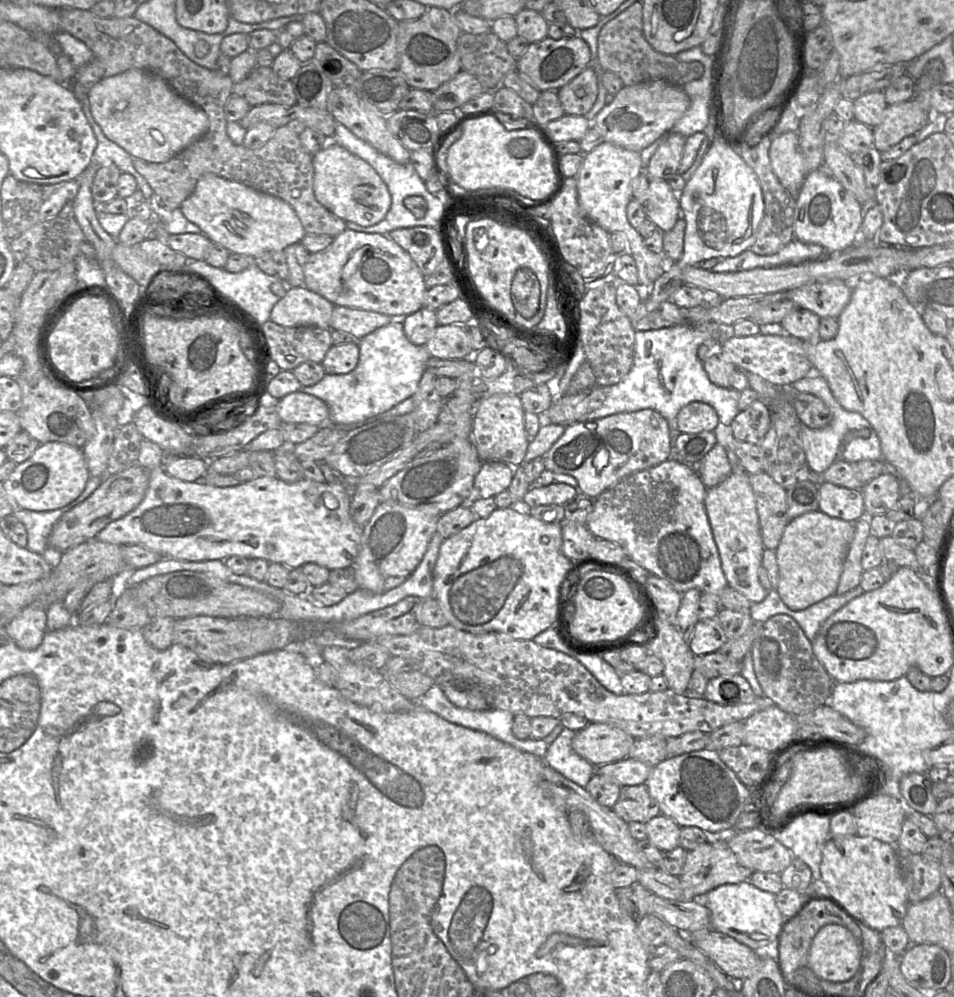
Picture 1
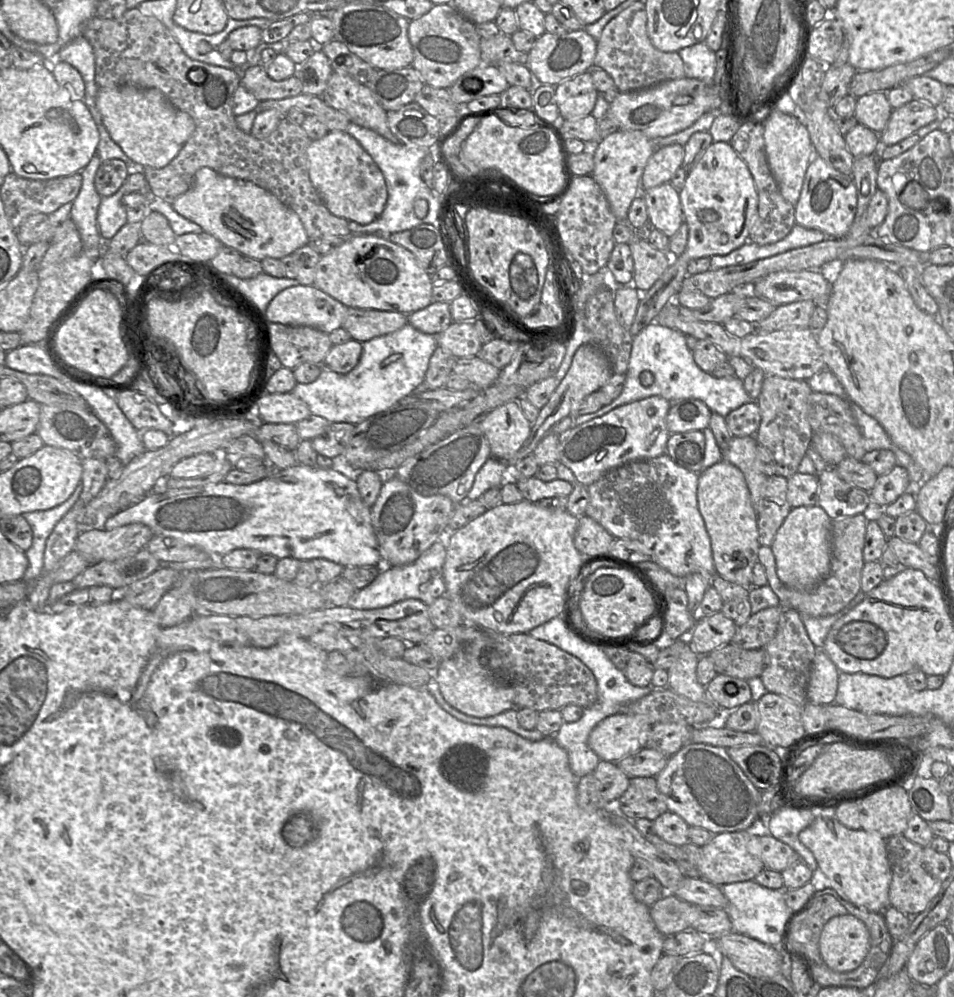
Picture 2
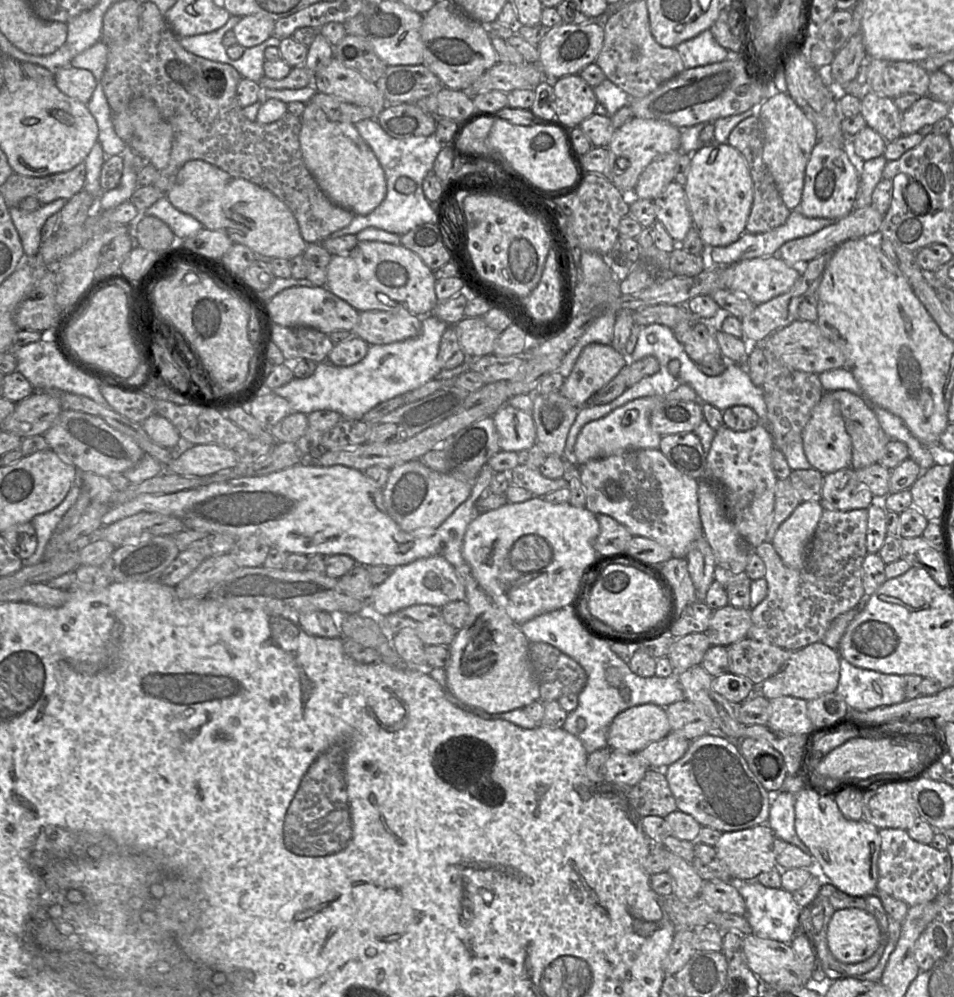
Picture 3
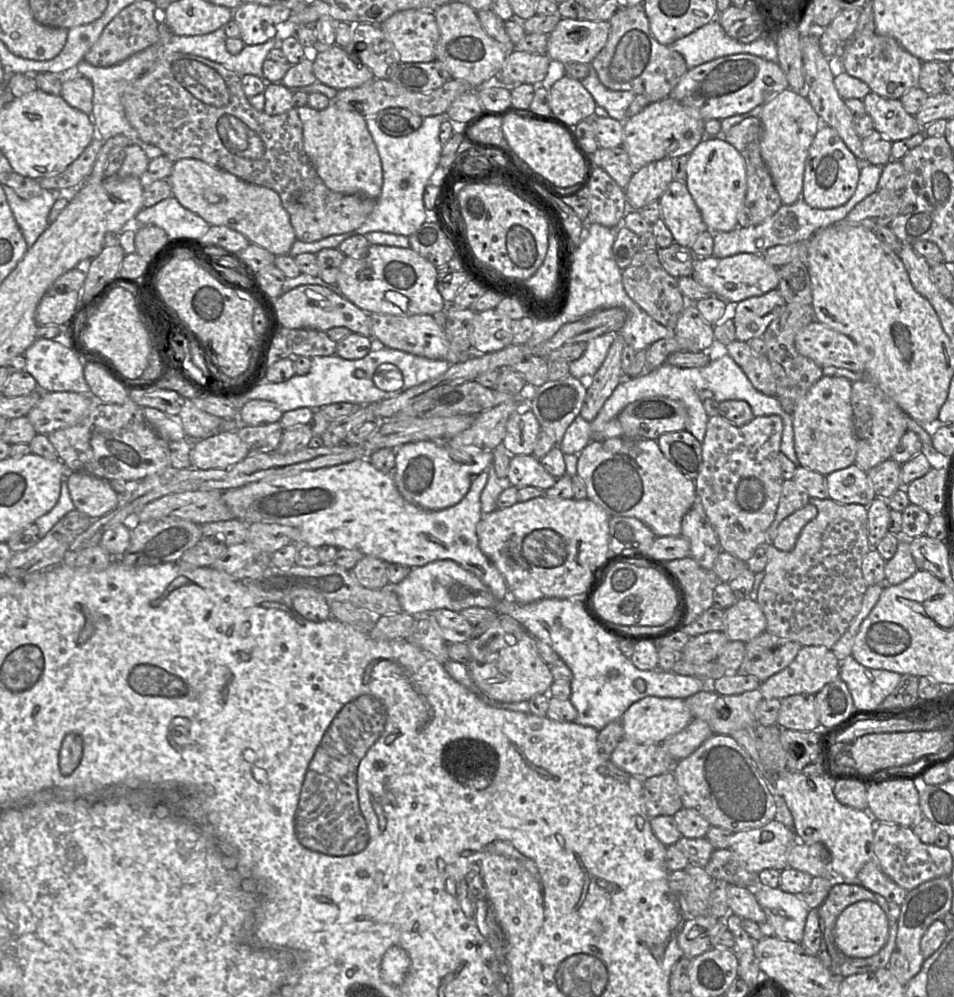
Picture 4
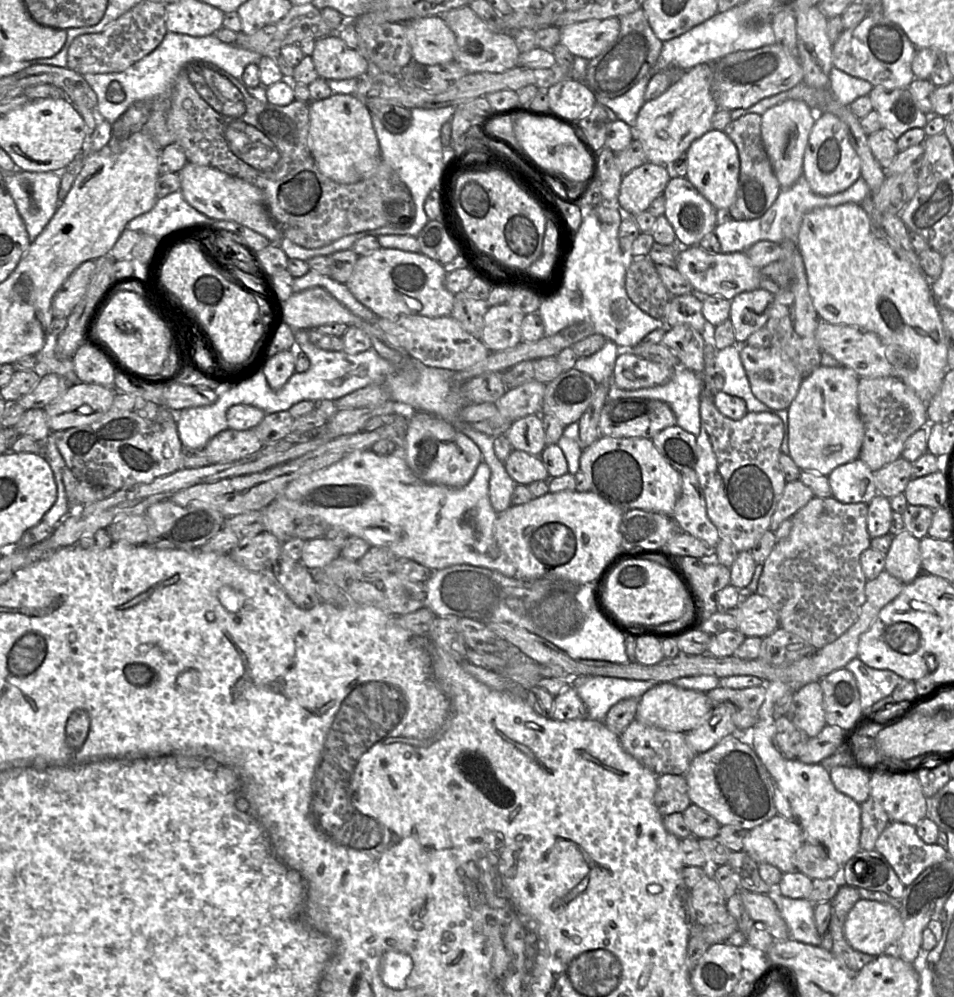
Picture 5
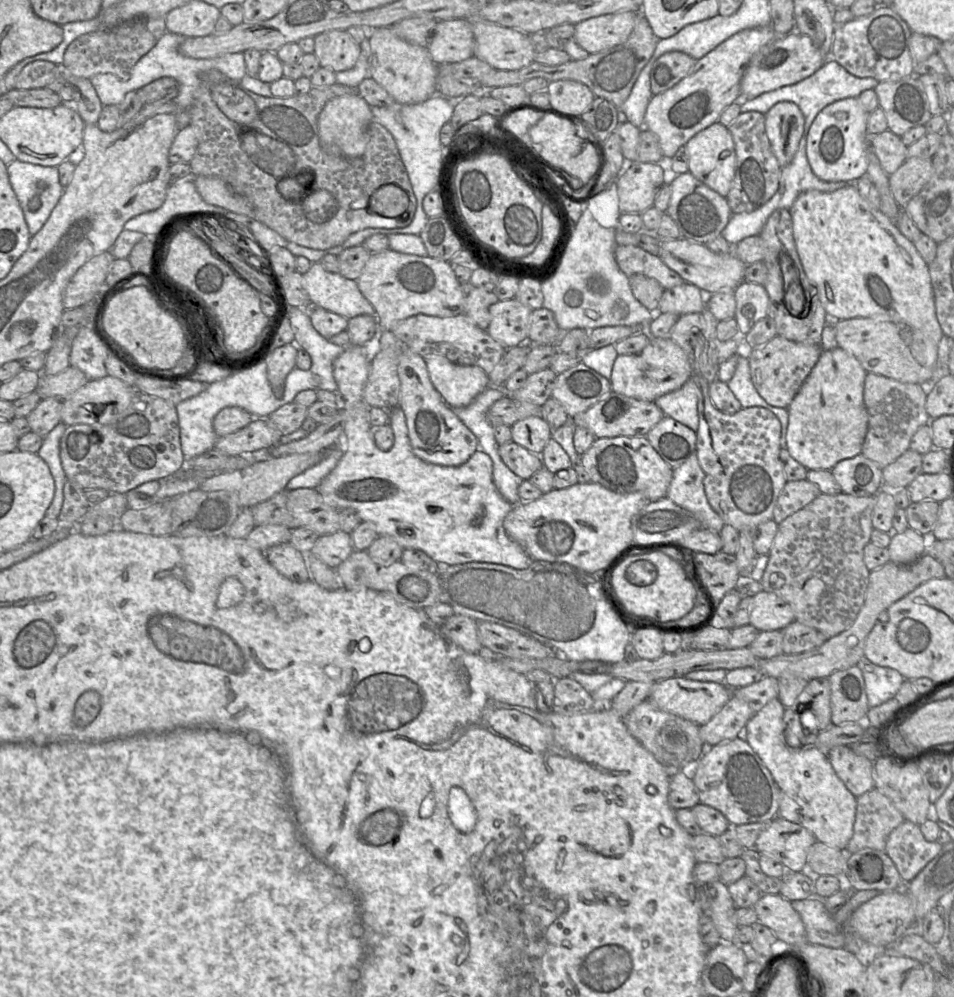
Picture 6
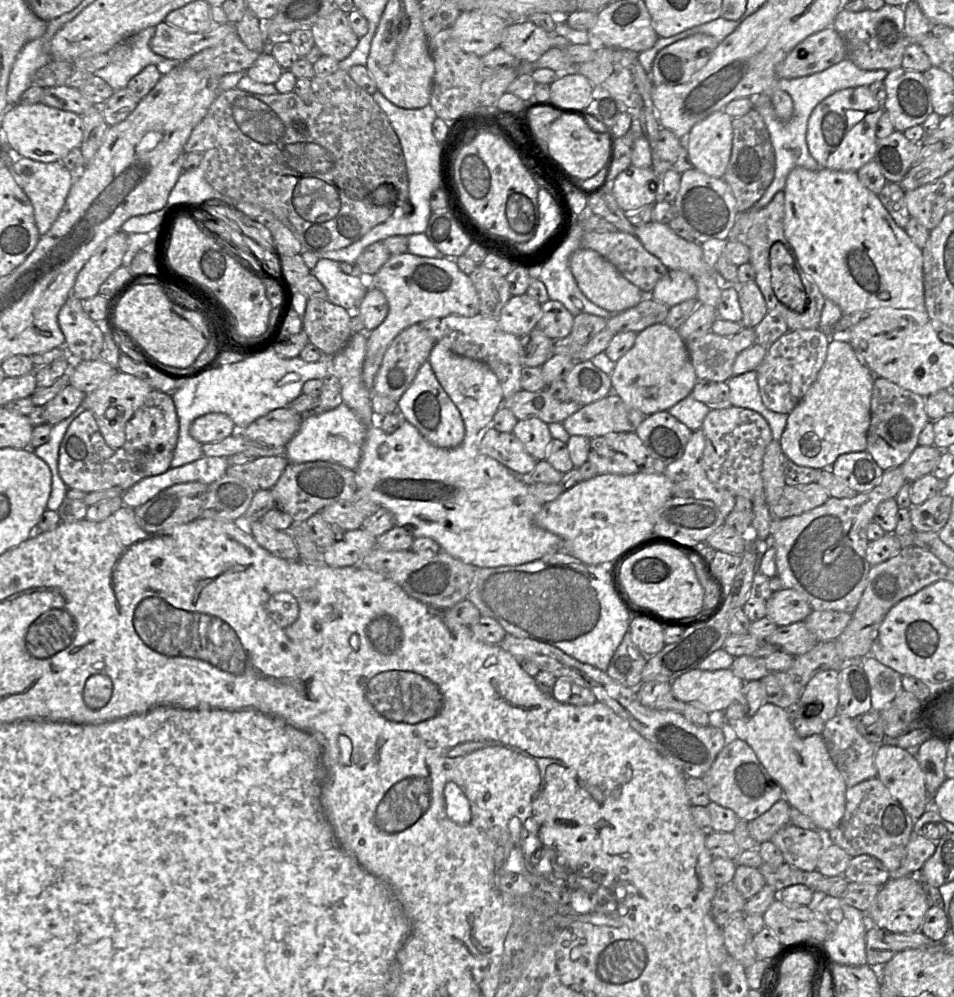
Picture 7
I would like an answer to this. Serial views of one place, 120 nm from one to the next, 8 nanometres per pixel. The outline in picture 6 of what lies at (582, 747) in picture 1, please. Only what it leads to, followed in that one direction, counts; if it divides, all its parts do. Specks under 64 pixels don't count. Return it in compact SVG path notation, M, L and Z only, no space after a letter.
M673 677L655 683L648 700L658 709L689 720L697 725L708 723L730 700L732 689L724 683L702 682Z

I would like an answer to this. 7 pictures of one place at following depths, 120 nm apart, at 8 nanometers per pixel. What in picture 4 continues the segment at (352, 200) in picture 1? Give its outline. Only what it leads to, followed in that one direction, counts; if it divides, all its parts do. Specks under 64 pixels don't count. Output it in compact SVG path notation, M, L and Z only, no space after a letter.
M331 101L323 110L308 105L297 110L303 124L304 151L325 185L340 194L377 199L382 190L382 164L366 118L356 111L342 110Z

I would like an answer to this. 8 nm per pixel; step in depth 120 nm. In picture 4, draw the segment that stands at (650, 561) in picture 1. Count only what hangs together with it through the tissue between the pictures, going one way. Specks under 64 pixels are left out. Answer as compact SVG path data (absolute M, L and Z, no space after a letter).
M620 436L592 440L579 454L577 475L583 480L587 498L602 507L610 516L635 517L645 523L656 535L681 535L682 519L696 499L695 482L672 464L653 439Z

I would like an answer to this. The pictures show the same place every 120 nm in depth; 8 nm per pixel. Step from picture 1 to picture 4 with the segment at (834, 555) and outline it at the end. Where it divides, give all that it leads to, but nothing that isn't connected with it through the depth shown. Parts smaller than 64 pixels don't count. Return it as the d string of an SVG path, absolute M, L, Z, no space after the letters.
M808 503L803 508L787 516L778 526L772 544L781 551L794 549L803 527L817 516L816 506Z

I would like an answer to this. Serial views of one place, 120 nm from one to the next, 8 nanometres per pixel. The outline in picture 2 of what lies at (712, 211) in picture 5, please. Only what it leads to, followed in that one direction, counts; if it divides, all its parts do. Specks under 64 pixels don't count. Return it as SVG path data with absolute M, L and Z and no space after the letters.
M670 183L643 190L641 192L650 222L671 238L684 222L684 213L679 191Z

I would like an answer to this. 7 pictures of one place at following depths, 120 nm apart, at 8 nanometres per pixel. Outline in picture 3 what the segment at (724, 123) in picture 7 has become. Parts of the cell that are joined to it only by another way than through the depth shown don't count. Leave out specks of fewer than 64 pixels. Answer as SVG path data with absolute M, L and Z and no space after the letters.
M706 144L691 155L686 184L683 186L693 227L697 229L705 246L727 246L746 232L746 223L753 203L753 181L744 156L731 145Z

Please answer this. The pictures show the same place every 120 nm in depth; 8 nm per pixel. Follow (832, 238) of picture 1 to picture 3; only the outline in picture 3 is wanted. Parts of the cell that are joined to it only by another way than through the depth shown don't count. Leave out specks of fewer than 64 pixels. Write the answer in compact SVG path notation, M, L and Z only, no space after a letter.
M818 141L807 162L799 212L808 218L840 220L850 214L859 187L858 171L850 160L847 148L837 148L826 141Z

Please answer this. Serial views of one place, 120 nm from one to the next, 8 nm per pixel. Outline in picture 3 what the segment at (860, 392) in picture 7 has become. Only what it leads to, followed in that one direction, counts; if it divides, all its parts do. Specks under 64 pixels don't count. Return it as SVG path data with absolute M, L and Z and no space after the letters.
M825 392L814 408L811 418L802 431L802 443L805 456L812 468L823 474L833 473L851 467L852 440L848 434L844 419L831 392Z

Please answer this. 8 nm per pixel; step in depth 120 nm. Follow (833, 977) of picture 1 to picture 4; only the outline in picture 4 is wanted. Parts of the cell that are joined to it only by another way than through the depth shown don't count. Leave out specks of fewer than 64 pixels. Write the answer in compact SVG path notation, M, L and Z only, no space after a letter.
M873 901L855 902L842 911L834 926L838 949L851 958L877 954L888 938L888 920L883 909Z

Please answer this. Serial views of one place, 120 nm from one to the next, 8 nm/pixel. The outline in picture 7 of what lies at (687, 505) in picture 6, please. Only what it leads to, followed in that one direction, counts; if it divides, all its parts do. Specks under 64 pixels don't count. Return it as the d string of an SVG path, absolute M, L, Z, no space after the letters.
M702 428L693 431L682 457L663 466L663 472L671 481L673 496L710 500L726 518L735 507L736 496L729 490L718 488L708 479L703 461L705 443L706 438Z

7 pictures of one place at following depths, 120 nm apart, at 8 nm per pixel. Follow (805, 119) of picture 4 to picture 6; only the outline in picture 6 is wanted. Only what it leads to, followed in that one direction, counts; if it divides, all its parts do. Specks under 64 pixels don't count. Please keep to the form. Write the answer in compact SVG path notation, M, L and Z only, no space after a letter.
M793 102L776 103L765 114L765 129L774 155L782 168L791 163L804 133L805 118Z

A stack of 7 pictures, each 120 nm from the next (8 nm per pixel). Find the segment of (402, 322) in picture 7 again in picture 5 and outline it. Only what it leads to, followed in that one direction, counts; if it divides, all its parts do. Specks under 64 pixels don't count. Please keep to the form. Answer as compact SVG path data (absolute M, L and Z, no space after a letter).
M383 248L359 256L353 273L345 283L353 296L377 318L419 315L429 318L451 316L455 295L445 285L444 265L424 254Z

